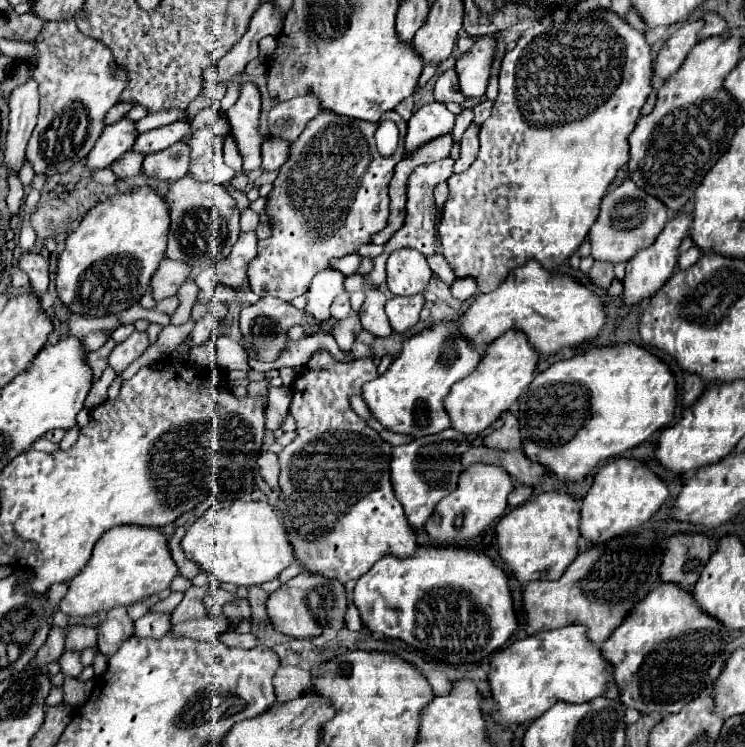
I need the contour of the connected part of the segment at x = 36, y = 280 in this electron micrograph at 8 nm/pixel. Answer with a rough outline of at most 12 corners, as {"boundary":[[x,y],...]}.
{"boundary":[[36,252],[18,258],[38,300],[48,288],[48,260]]}

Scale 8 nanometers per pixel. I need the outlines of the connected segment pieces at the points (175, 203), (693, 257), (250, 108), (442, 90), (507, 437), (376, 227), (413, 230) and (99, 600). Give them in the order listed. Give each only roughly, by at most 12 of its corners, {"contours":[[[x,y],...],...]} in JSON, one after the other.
{"contours":[[[172,182],[166,256],[192,266],[226,258],[240,212],[224,186]],[[696,246],[678,256],[678,270],[694,266],[702,256]],[[240,88],[228,110],[232,136],[248,172],[260,170],[260,92]],[[446,70],[434,86],[434,100],[466,100],[458,88],[456,70]],[[514,414],[504,426],[484,436],[482,444],[494,450],[518,450],[520,432]],[[320,112],[266,198],[248,282],[302,296],[388,220],[400,144]],[[452,158],[424,164],[408,180],[406,222],[374,258],[368,286],[386,282],[398,248],[432,254],[438,244],[432,190],[452,176]],[[118,526],[68,582],[84,618],[168,588],[178,568],[158,528]]]}

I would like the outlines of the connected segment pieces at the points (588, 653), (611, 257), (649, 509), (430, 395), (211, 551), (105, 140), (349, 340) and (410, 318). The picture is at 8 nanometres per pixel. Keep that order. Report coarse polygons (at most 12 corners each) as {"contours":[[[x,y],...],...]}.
{"contours":[[[586,628],[534,634],[490,660],[492,718],[508,728],[612,678]],[[626,178],[588,232],[614,266],[654,244],[668,208]],[[606,462],[580,502],[592,546],[644,524],[668,486],[642,462]],[[454,320],[404,340],[362,388],[390,432],[450,428],[444,398],[482,354]],[[268,502],[210,508],[182,550],[218,582],[274,580],[294,560]],[[128,118],[106,126],[90,154],[90,170],[108,168],[132,148],[138,132]],[[358,312],[336,320],[332,336],[346,352],[362,332]],[[394,296],[386,314],[396,334],[418,322],[424,296]]]}

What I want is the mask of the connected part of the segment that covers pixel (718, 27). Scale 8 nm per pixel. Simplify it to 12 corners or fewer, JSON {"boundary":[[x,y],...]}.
{"boundary":[[704,14],[700,40],[726,30],[718,14]]}

